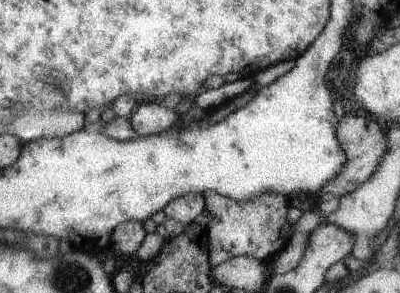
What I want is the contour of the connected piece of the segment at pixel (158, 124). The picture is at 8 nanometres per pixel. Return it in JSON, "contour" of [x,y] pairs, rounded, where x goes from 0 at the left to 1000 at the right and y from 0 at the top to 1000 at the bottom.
{"contour":[[[353,352],[338,386],[325,389],[325,423],[345,464],[400,457],[438,420],[438,375],[410,369],[393,352]]]}

